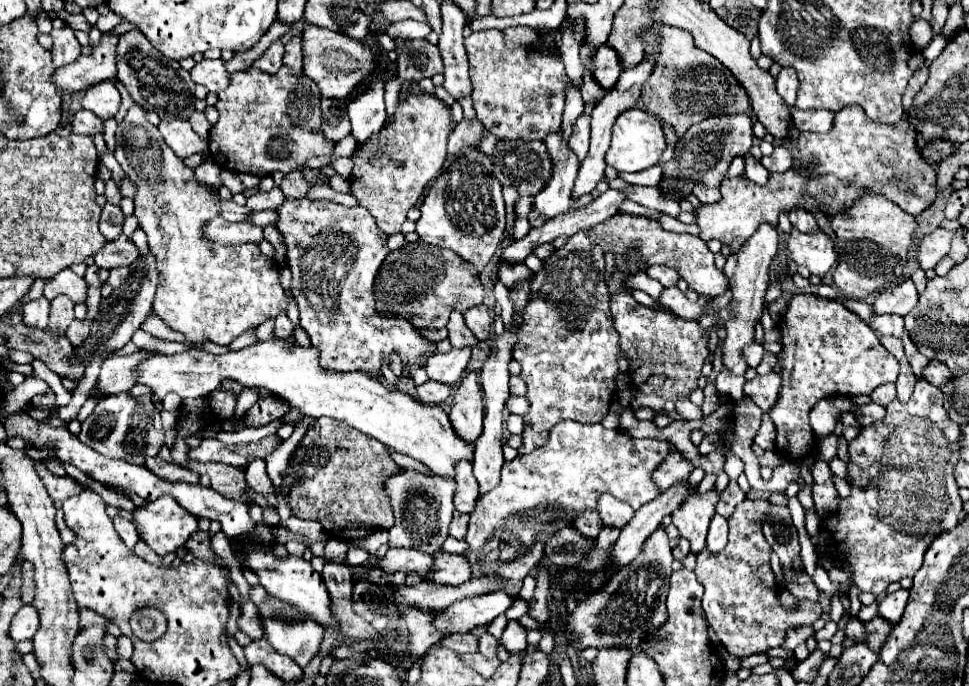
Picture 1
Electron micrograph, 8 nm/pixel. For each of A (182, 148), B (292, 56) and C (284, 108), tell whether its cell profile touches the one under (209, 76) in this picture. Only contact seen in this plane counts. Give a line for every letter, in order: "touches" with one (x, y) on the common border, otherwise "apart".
A: apart
B: apart
C: touches (228, 85)

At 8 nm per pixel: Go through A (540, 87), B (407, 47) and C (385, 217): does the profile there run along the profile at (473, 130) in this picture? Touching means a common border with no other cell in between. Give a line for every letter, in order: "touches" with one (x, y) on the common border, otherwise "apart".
A: touches (482, 122)
B: apart
C: touches (447, 142)

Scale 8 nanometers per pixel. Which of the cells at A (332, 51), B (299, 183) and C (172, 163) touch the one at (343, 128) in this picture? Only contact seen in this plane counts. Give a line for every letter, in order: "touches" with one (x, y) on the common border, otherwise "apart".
A: touches (334, 98)
B: apart
C: apart

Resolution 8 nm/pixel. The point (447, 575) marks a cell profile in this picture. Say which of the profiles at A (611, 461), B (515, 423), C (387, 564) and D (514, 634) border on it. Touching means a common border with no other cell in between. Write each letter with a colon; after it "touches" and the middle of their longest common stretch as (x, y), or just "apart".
A: touches (469, 564)
B: apart
C: touches (430, 567)
D: apart

